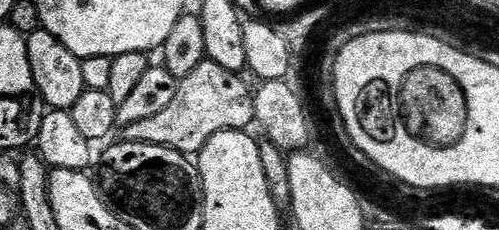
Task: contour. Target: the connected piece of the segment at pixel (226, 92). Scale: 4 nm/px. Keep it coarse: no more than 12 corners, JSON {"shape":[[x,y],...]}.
{"shape":[[203,62],[175,101],[124,128],[131,143],[196,156],[254,126],[251,87]]}

